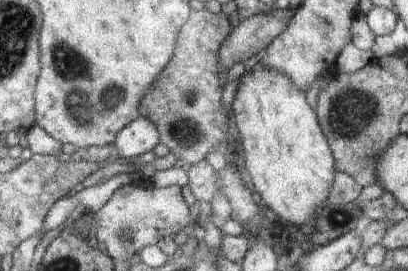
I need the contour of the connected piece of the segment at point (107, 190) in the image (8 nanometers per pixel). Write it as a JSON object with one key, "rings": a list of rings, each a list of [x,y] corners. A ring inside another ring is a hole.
{"rings":[[[120,175],[106,179],[106,181],[100,181],[98,185],[93,185],[92,187],[85,187],[82,191],[75,194],[80,201],[80,210],[88,211],[89,213],[96,213],[98,209],[102,209],[108,201],[112,194],[122,185],[128,185],[136,180],[138,176]]]}

